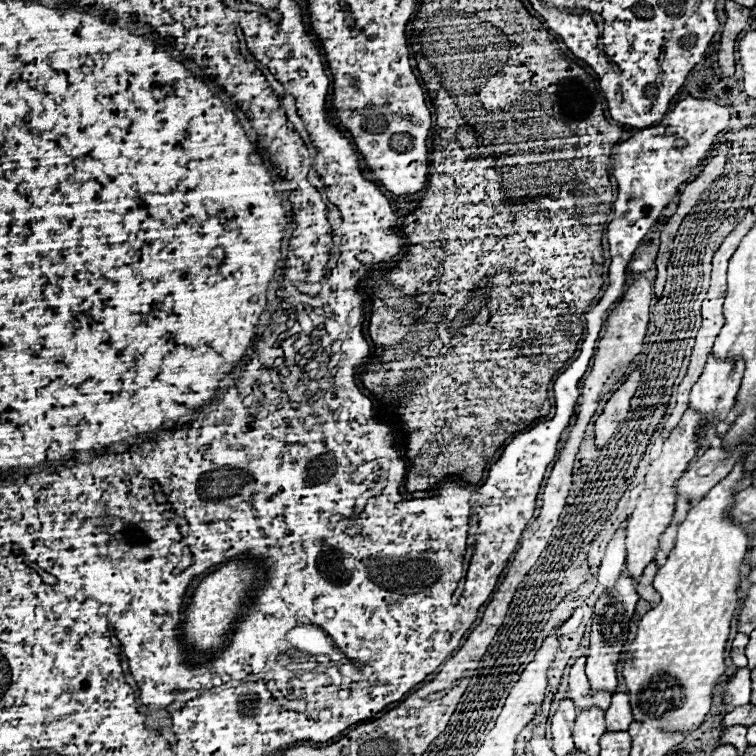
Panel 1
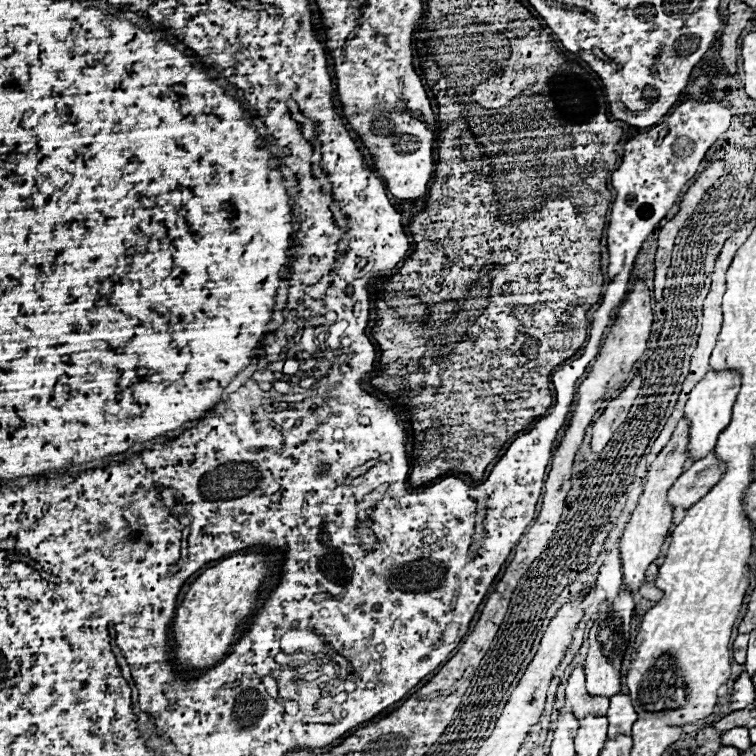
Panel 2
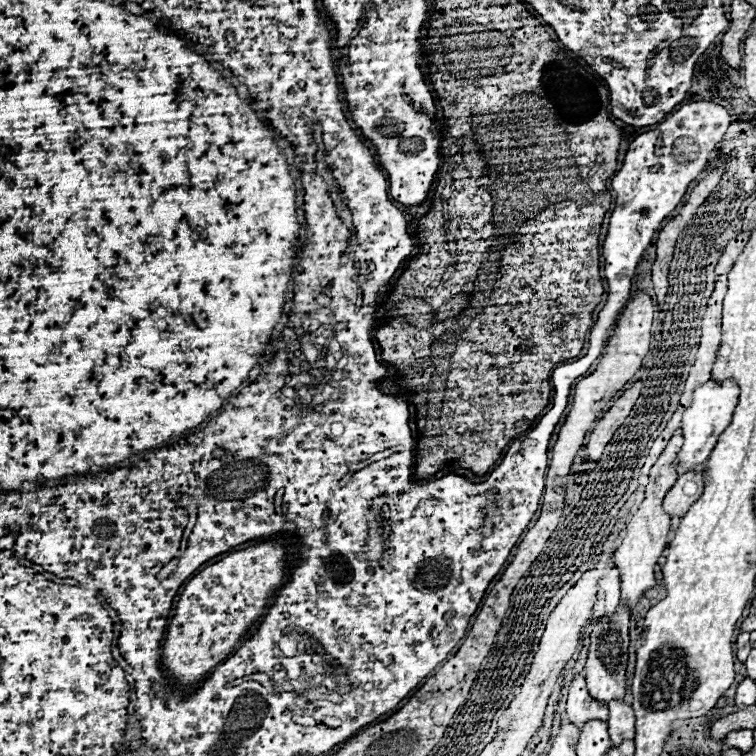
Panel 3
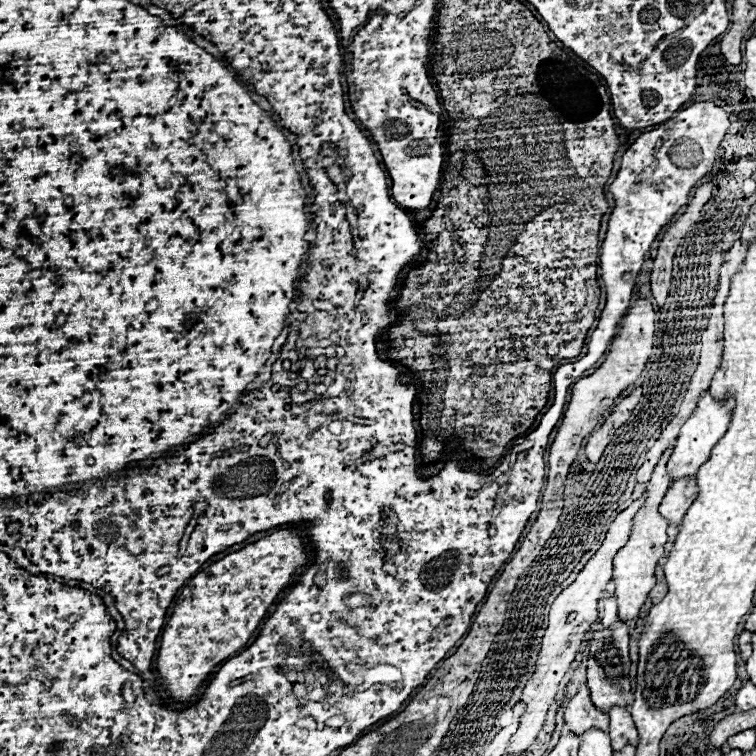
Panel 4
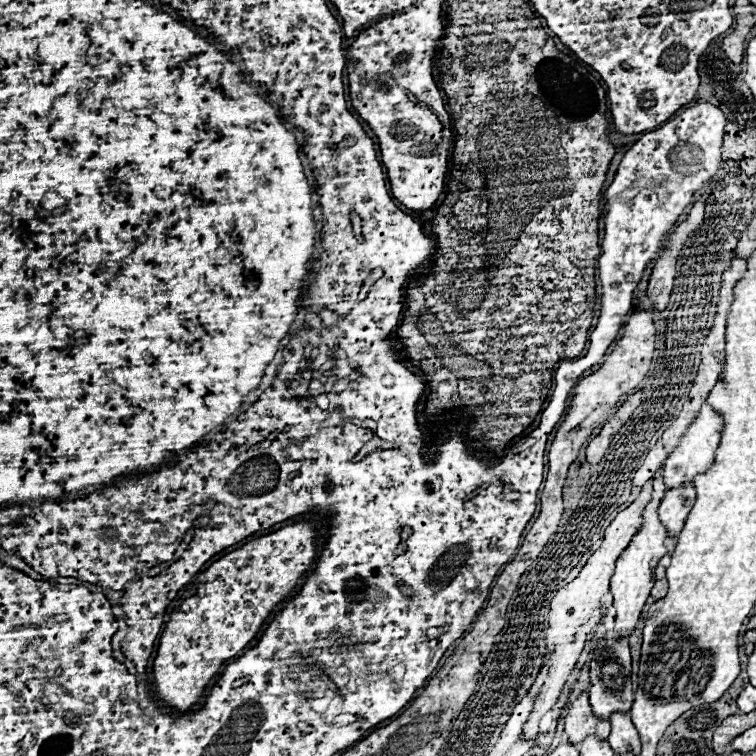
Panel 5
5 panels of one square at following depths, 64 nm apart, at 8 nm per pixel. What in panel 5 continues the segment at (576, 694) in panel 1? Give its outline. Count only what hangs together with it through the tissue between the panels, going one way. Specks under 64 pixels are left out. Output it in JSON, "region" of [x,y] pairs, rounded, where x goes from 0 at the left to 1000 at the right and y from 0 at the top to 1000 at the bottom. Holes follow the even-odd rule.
{"region":[[[770,915],[759,926],[751,944],[746,947],[746,966],[749,966],[749,974],[759,984],[767,984],[780,971],[802,976],[807,971],[807,955],[804,952],[791,952],[786,947],[786,942],[780,937],[780,929],[778,929],[778,915]]]}

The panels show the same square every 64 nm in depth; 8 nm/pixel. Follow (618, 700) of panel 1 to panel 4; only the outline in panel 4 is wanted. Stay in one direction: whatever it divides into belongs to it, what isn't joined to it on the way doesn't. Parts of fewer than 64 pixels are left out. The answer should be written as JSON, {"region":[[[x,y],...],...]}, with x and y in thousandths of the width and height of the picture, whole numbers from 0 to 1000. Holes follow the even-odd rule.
{"region":[[[807,937],[807,976],[810,989],[823,992],[828,984],[844,984],[844,968],[836,955],[836,944],[831,937]]]}

